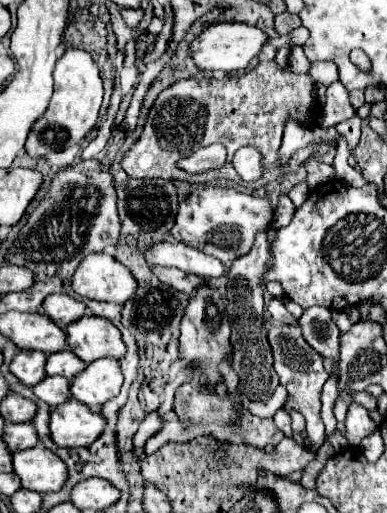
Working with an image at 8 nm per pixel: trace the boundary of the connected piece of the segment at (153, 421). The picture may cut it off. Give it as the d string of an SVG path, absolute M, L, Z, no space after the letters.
M153 410L153 412L149 414L149 420L143 420L141 426L139 426L139 430L135 432L133 444L135 444L137 448L141 448L153 434L157 434L157 432L163 428L163 424L165 424L165 420L157 414L157 410Z

